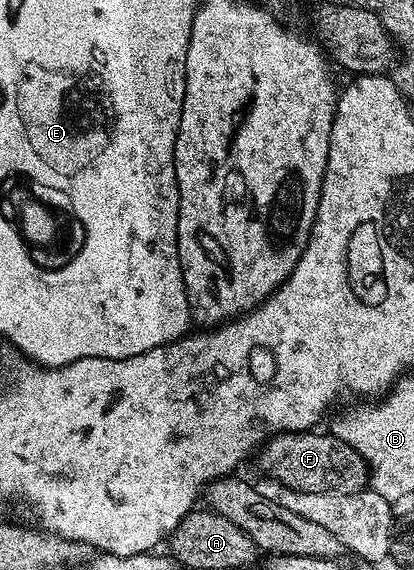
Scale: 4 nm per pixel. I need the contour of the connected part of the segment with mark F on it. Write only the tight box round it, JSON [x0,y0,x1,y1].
[255,431,369,493]

